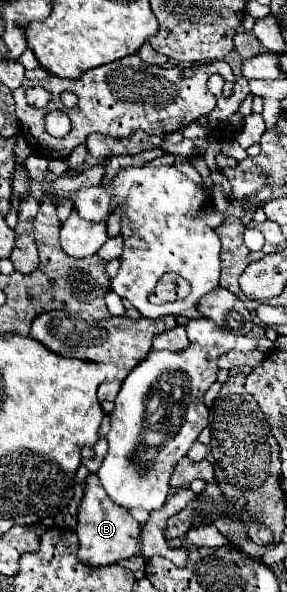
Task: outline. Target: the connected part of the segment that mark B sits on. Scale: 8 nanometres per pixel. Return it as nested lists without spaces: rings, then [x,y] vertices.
[[[90,473],[86,479],[84,497],[78,509],[76,535],[80,541],[78,561],[90,567],[114,565],[126,557],[140,553],[140,525],[130,517],[128,511],[122,511],[122,507],[118,509],[114,507],[114,503],[110,503],[110,497],[106,495],[106,491],[102,491],[102,485],[98,483],[98,477],[94,473]]]

